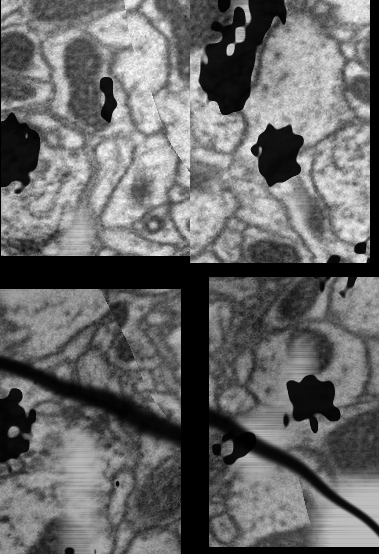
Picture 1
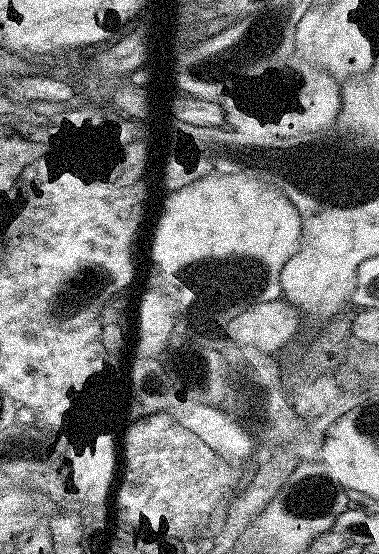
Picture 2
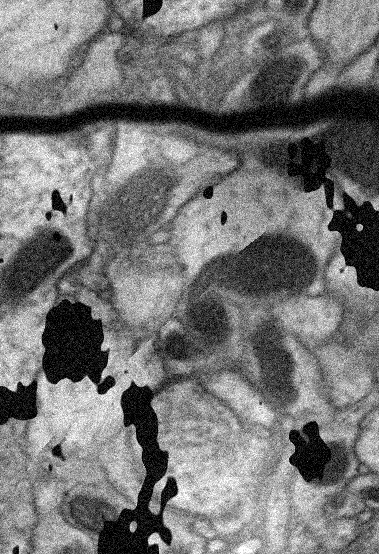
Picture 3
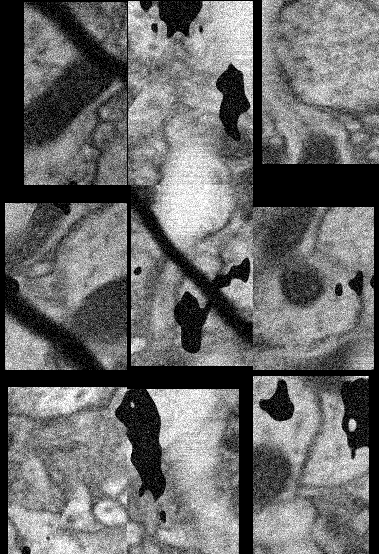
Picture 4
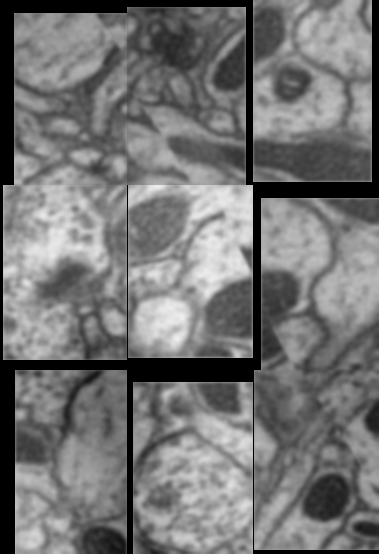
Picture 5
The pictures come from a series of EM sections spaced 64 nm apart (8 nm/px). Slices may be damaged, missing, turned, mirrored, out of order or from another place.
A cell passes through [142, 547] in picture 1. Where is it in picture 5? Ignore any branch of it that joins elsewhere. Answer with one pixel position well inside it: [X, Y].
[159, 328]

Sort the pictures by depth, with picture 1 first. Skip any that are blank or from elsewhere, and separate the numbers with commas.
1, 4, 3, 2, 5

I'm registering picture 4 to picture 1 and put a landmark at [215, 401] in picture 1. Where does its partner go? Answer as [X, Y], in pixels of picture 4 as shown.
[91, 511]

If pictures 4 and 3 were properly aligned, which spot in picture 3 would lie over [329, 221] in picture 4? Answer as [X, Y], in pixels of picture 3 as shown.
[319, 79]

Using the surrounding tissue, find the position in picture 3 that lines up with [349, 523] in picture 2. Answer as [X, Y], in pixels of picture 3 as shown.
[359, 487]

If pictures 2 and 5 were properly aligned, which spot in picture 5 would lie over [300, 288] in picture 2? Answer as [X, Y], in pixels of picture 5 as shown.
[330, 302]

